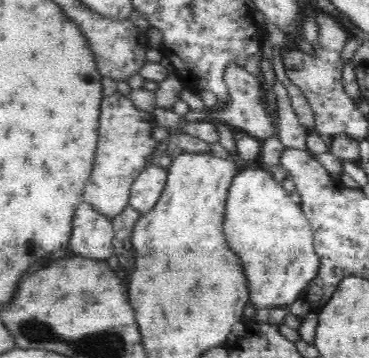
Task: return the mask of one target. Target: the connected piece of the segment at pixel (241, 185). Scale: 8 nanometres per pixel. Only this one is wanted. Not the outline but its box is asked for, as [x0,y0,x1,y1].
[224,165,318,309]

